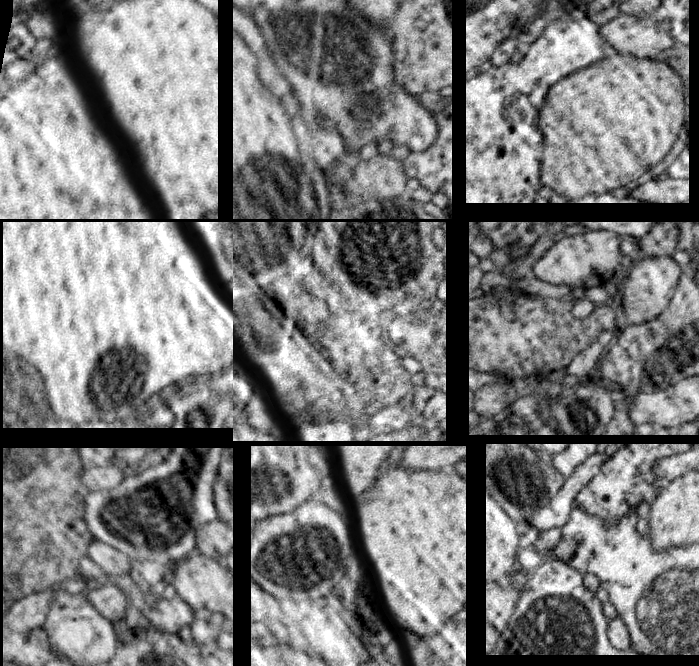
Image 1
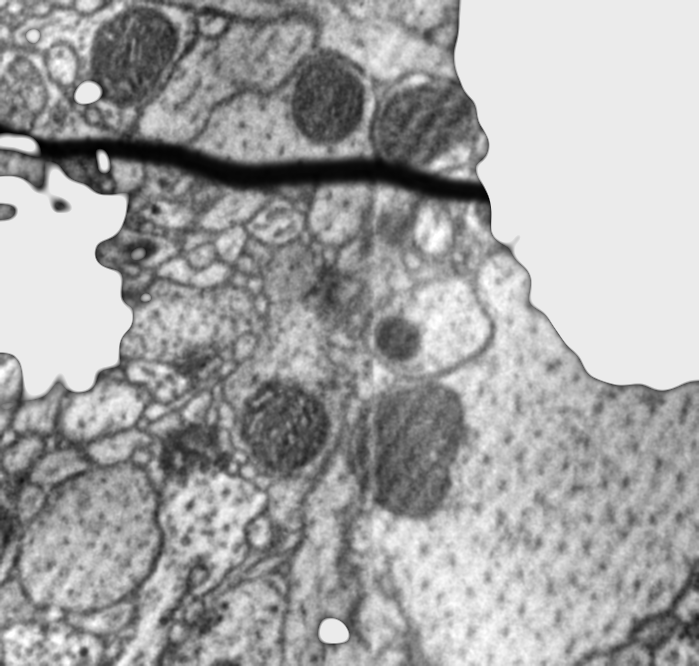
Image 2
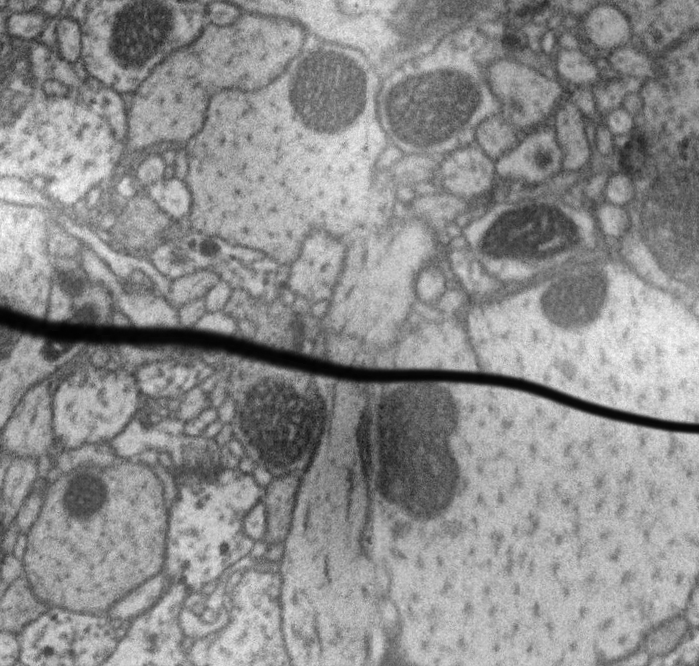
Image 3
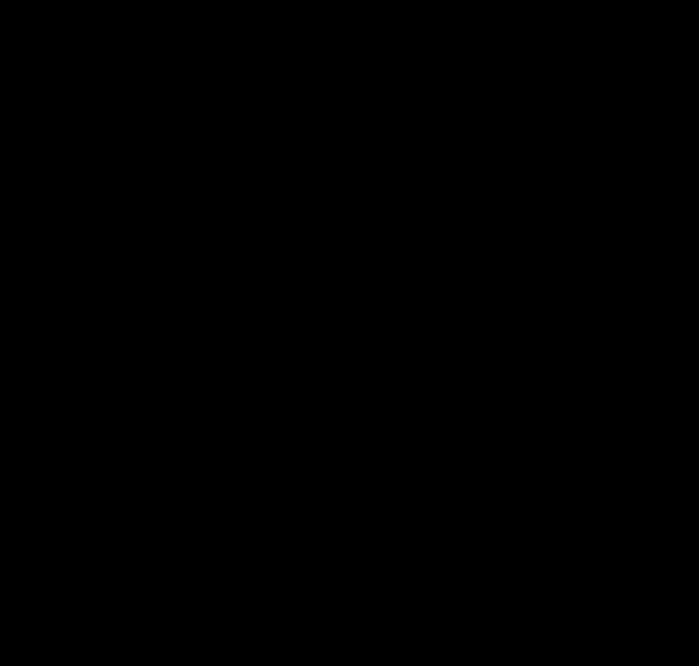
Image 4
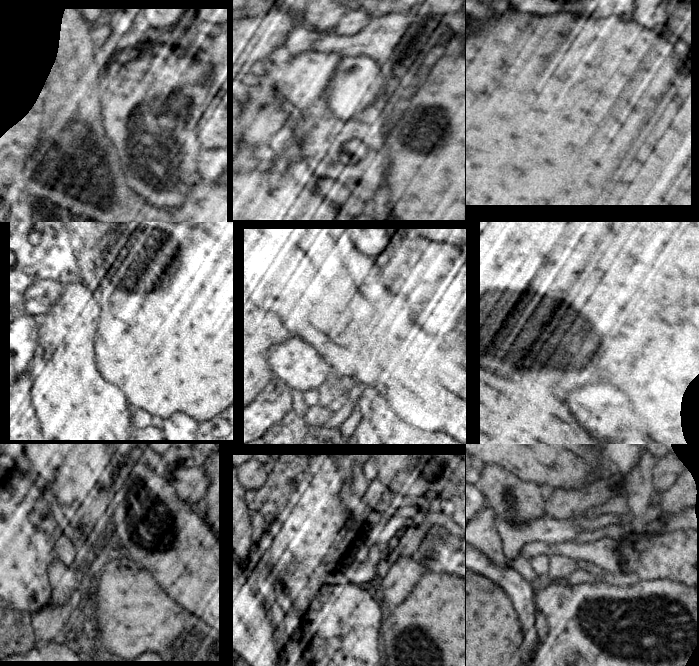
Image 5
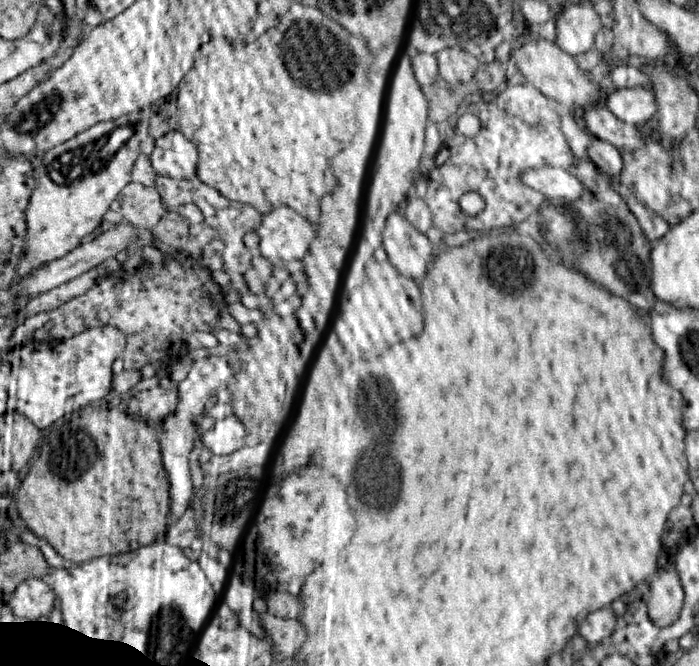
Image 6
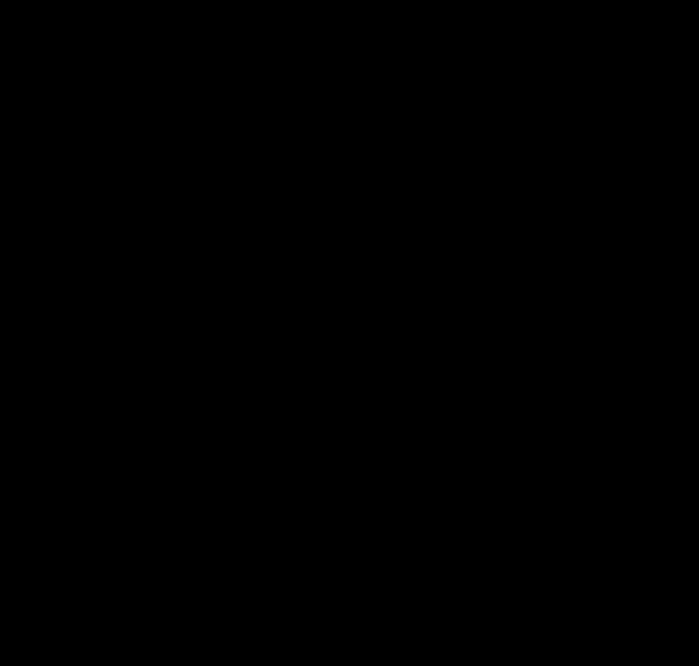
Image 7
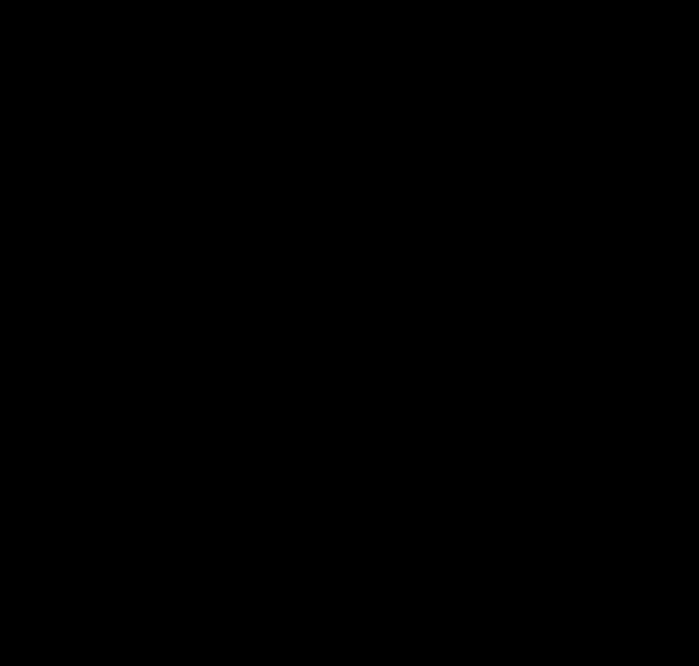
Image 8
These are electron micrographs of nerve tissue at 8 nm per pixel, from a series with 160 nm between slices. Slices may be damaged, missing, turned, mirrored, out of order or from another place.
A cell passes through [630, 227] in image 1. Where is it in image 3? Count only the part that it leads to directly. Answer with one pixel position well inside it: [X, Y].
[202, 455]

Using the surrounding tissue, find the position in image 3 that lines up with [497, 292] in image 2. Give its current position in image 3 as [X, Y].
[491, 323]

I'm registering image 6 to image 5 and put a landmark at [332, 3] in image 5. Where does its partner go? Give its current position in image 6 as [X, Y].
[608, 123]

